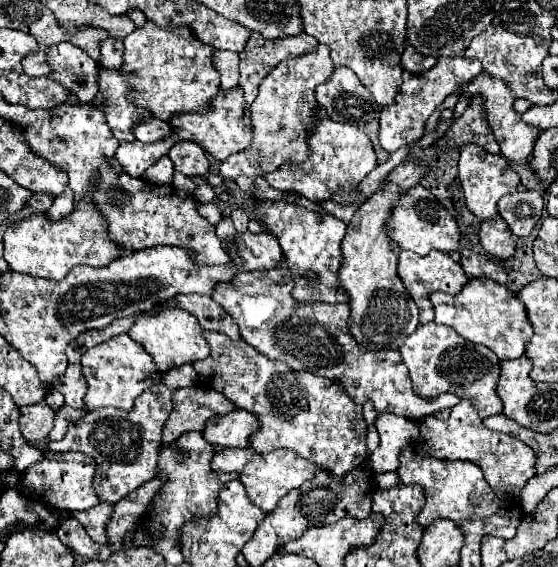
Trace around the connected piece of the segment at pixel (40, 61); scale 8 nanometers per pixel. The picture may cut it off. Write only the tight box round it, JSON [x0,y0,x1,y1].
[24,54,48,76]

